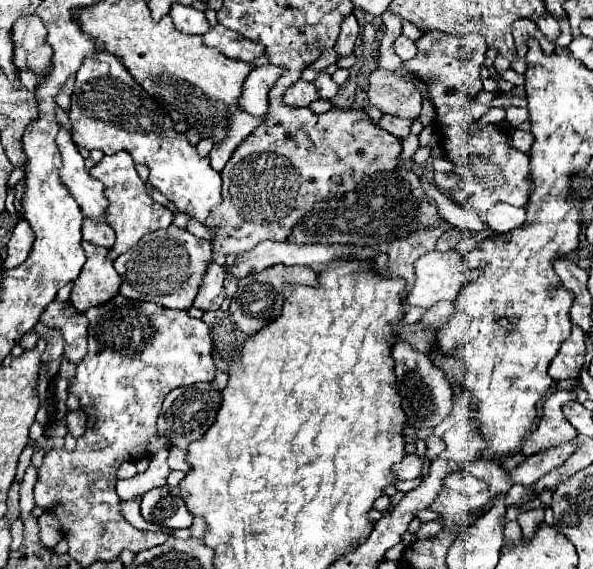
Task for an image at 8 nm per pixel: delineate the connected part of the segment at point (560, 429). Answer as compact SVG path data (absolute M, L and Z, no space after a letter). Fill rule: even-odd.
M569 390L553 392L545 404L543 404L543 416L539 418L539 428L533 430L521 446L521 454L533 456L543 450L549 450L553 446L559 446L561 442L573 440L577 436L577 430L563 418L561 406L567 404L567 400L575 400L575 394Z

